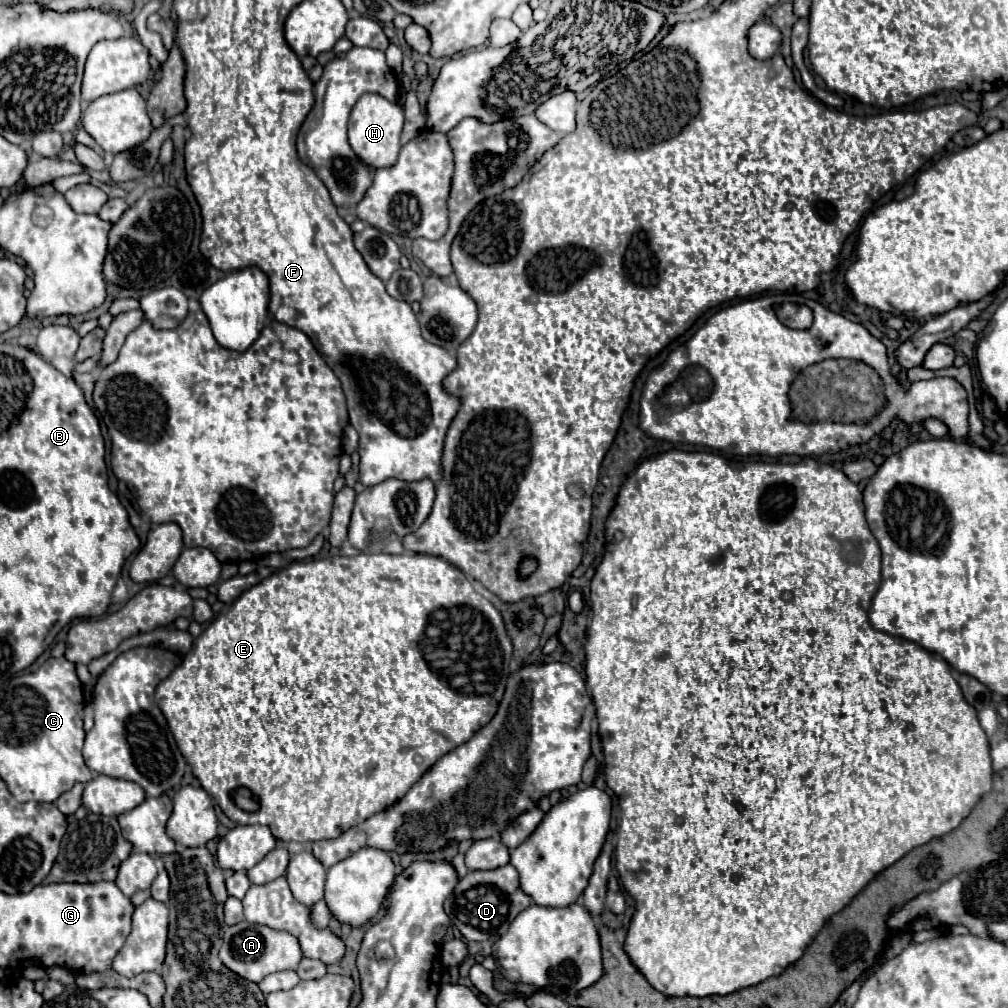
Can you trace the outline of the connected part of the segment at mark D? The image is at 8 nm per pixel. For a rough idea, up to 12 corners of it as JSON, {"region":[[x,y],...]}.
{"region":[[512,864],[470,870],[444,902],[466,940],[496,940],[530,904]]}

